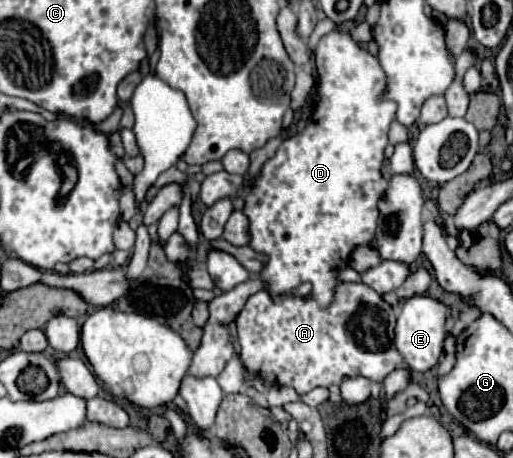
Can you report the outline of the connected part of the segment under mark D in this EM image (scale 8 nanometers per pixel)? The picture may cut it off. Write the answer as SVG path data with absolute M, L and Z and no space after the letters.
M331 31L321 37L315 49L315 63L319 73L319 103L315 113L301 133L295 133L291 141L289 137L283 139L279 151L263 163L245 195L243 213L249 219L249 247L267 257L259 273L265 291L277 297L293 291L301 283L311 283L313 299L317 299L321 307L329 307L329 303L333 303L333 287L341 283L337 271L349 265L355 247L373 243L379 219L377 203L385 197L389 185L389 179L383 177L383 151L397 105L379 97L385 89L385 73L379 61L367 49L361 49L347 33Z

